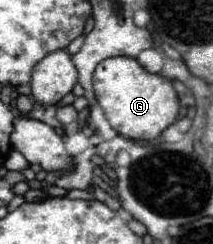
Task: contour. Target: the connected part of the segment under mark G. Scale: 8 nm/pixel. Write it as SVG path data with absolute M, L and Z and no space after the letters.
M115 56L101 62L93 76L93 88L109 124L125 138L153 140L177 120L179 98L171 80L161 74L147 72L135 58Z

